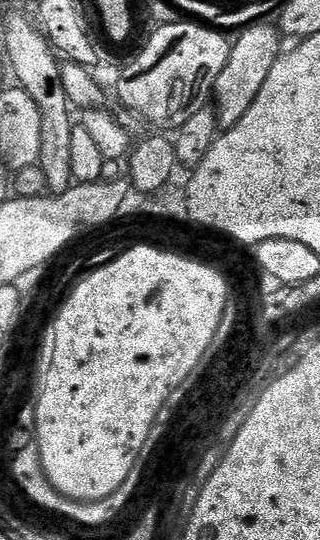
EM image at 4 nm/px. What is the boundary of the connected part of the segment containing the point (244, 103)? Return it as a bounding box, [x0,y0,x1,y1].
[211,25,283,131]

